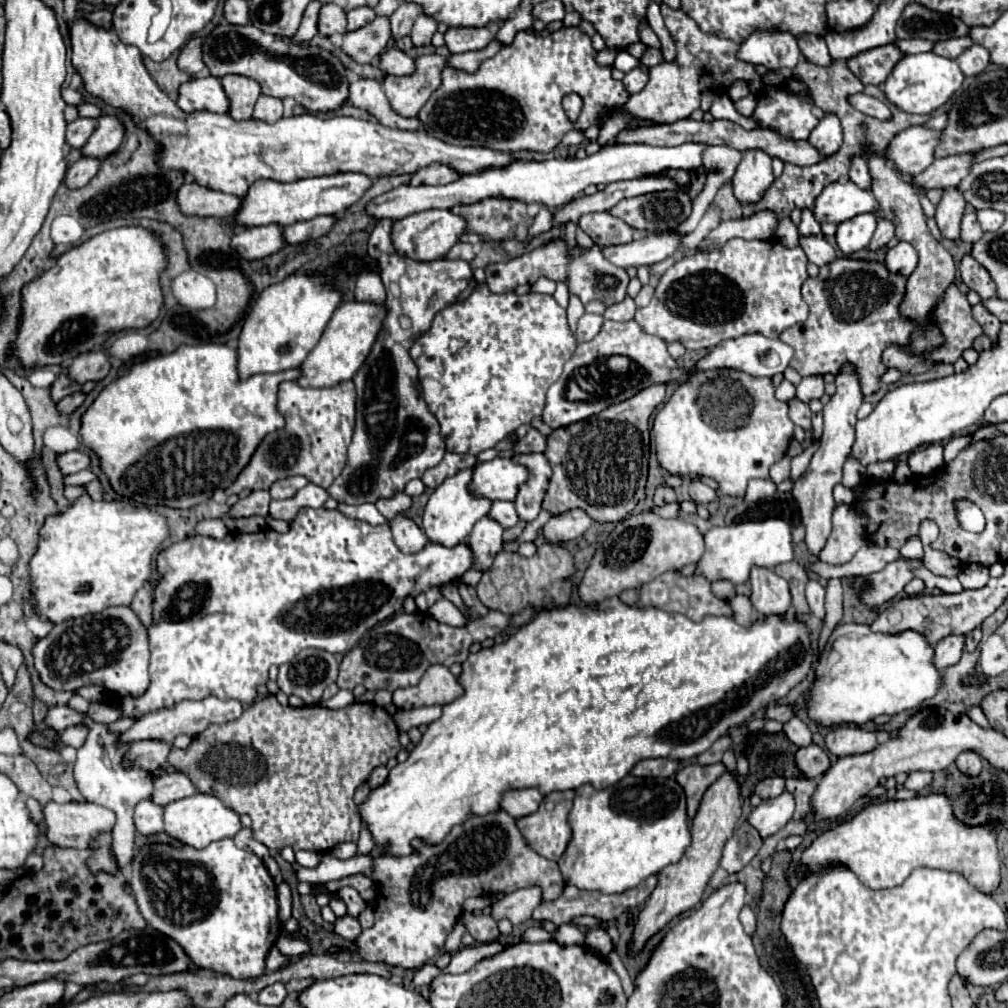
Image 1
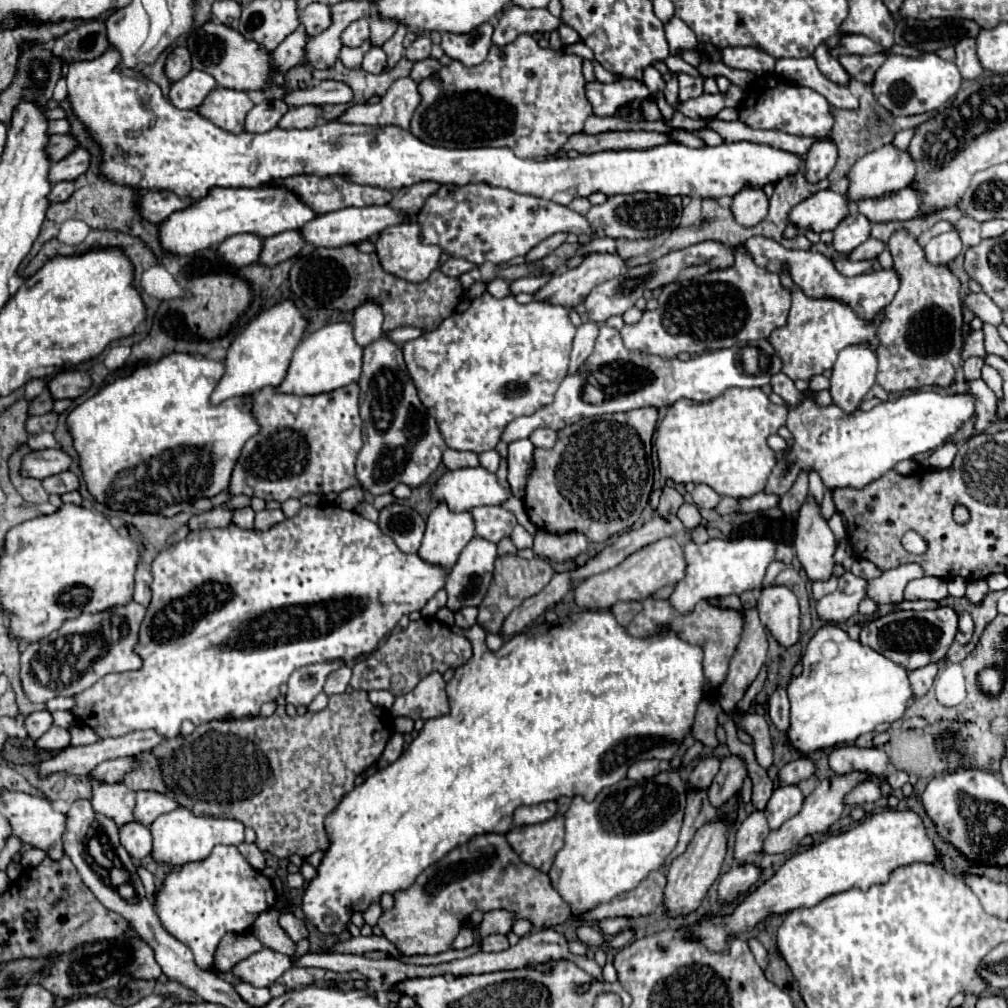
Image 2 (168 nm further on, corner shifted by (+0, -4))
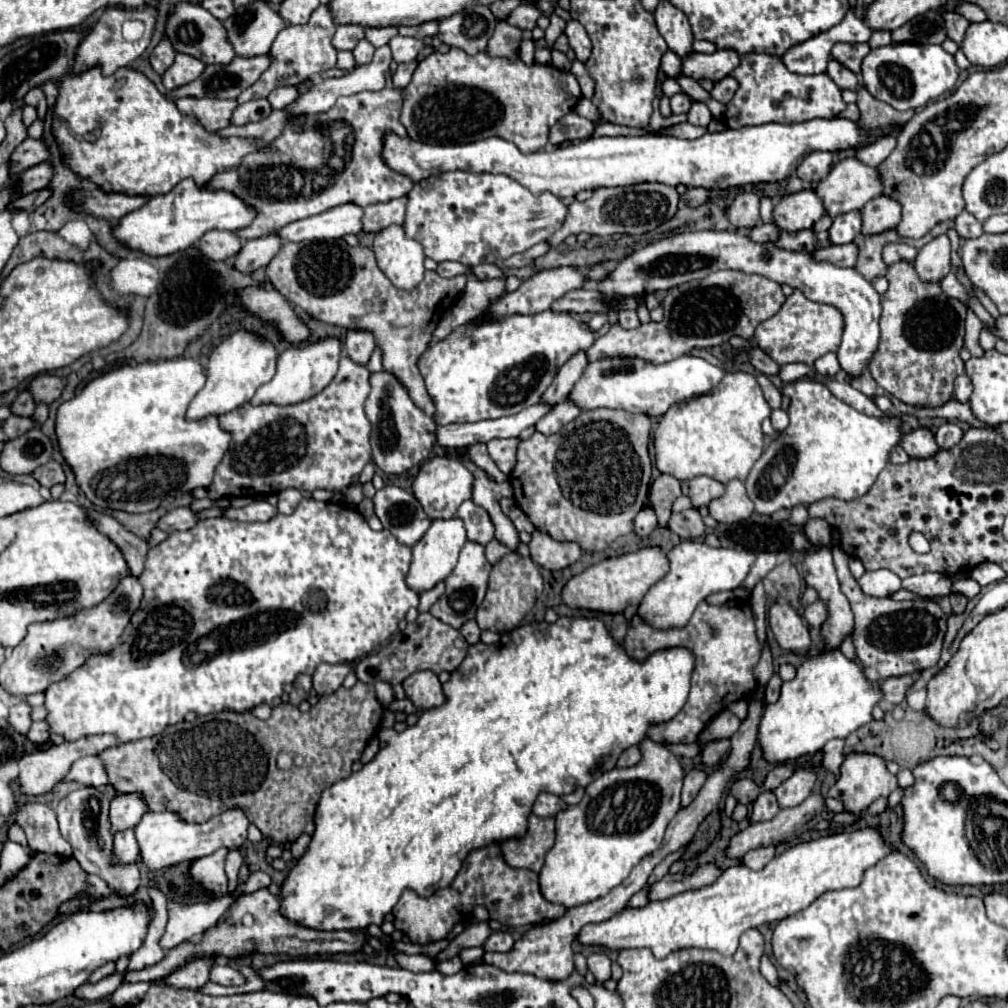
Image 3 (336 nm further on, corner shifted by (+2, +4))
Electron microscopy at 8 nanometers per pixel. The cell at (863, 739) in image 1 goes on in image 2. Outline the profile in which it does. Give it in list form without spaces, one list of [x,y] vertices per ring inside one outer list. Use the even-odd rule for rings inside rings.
[[[841,746],[831,750],[829,766],[835,774],[851,774],[851,770],[863,770],[871,774],[871,778],[879,780],[881,794],[891,796],[895,790],[887,782],[889,758],[879,748],[857,748],[857,746]]]

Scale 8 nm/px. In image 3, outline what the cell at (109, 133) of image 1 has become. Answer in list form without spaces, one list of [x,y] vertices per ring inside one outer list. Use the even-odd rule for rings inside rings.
[[[41,162],[37,166],[31,166],[21,174],[21,186],[25,186],[25,194],[49,186],[51,180],[53,180],[51,162]]]

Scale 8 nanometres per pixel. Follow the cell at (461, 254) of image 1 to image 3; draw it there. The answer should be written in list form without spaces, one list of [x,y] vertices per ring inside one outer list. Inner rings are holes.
[[[441,262],[437,266],[437,274],[441,274],[443,278],[453,278],[457,274],[465,274],[467,266],[461,264],[461,262]]]

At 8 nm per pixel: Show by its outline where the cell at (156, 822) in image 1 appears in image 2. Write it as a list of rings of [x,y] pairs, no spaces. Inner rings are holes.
[[[127,822],[127,826],[121,826],[121,844],[131,854],[131,858],[141,860],[147,854],[151,854],[151,832],[147,826],[139,822]]]

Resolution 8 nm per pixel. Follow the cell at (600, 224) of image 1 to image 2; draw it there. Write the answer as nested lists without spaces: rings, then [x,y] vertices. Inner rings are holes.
[[[479,184],[465,186],[441,186],[417,214],[421,224],[421,238],[427,244],[439,246],[445,254],[453,258],[463,258],[481,266],[483,262],[505,264],[515,256],[525,256],[541,240],[557,232],[589,234],[591,228],[585,216],[559,206],[551,200],[541,200],[535,196],[517,194],[507,188]]]

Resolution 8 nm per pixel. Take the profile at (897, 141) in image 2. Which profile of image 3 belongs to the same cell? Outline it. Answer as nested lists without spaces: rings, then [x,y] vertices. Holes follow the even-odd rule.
[[[887,134],[887,136],[883,136],[883,138],[879,138],[877,142],[863,146],[863,148],[857,152],[857,158],[861,158],[865,164],[879,166],[879,164],[893,152],[895,146],[897,146],[897,136],[895,136],[895,134]]]

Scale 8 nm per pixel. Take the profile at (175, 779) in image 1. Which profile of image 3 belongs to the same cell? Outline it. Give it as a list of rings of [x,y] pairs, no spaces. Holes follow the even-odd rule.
[[[139,792],[117,794],[111,800],[111,812],[109,812],[113,832],[135,828],[147,810],[149,808],[147,808],[147,802],[143,800],[143,794]]]

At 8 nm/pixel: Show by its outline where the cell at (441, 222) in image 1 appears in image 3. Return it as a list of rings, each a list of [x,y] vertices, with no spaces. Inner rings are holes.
[[[391,224],[375,234],[373,252],[381,272],[403,290],[411,290],[423,280],[423,246],[417,240],[405,236],[403,226]]]

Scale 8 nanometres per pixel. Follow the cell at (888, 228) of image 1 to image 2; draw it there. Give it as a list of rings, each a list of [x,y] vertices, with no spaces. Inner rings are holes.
[[[869,238],[867,242],[863,242],[863,246],[857,246],[851,254],[849,254],[849,260],[871,260],[871,258],[877,258],[881,252],[885,250],[885,242],[881,240],[875,240],[875,238]]]

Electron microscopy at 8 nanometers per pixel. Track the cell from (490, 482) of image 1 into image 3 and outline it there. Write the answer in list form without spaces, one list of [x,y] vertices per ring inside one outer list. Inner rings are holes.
[[[435,456],[419,468],[419,474],[415,476],[415,482],[413,482],[413,494],[415,494],[415,486],[417,486],[415,496],[431,520],[433,518],[453,518],[457,514],[457,508],[461,506],[461,502],[473,496],[473,484],[475,484],[473,472],[459,458]]]

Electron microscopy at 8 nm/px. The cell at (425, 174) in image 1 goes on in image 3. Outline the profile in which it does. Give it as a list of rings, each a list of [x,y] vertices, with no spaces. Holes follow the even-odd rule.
[[[407,196],[393,198],[389,202],[375,202],[365,208],[365,232],[381,232],[391,224],[405,222]]]

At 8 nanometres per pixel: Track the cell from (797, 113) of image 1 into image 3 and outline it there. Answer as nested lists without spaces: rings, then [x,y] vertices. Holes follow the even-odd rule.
[[[743,54],[741,64],[731,72],[731,76],[739,82],[739,88],[733,100],[727,104],[725,124],[727,128],[741,128],[749,124],[767,124],[767,122],[783,122],[783,124],[799,124],[815,118],[833,118],[841,110],[845,110],[845,102],[841,98],[841,90],[827,76],[801,76],[785,70],[779,58],[769,54]]]

